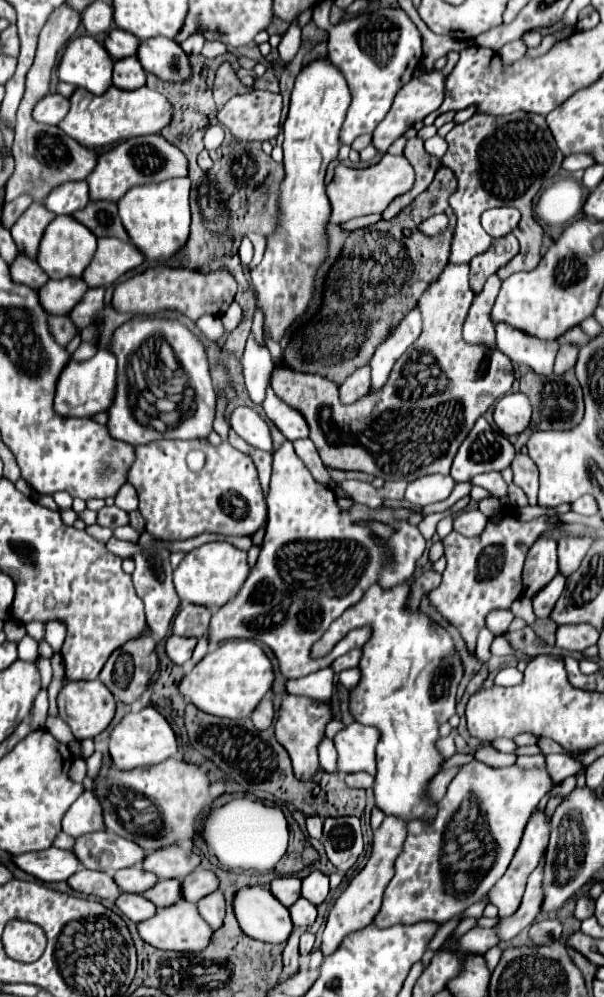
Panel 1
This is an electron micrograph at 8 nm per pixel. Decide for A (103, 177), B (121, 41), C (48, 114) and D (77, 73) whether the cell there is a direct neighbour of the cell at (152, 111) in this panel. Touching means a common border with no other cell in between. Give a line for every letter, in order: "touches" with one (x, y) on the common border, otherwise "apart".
A: touches (138, 136)
B: apart
C: touches (67, 112)
D: touches (92, 92)

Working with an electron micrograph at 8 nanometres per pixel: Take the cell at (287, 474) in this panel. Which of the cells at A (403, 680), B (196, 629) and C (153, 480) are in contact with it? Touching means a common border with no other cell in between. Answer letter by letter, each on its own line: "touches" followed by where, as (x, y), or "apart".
A: touches (359, 600)
B: touches (209, 623)
C: touches (266, 511)

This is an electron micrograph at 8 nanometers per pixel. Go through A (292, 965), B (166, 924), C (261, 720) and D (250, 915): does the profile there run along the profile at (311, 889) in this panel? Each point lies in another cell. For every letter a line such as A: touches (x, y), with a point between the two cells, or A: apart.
A: apart
B: apart
C: apart
D: apart

